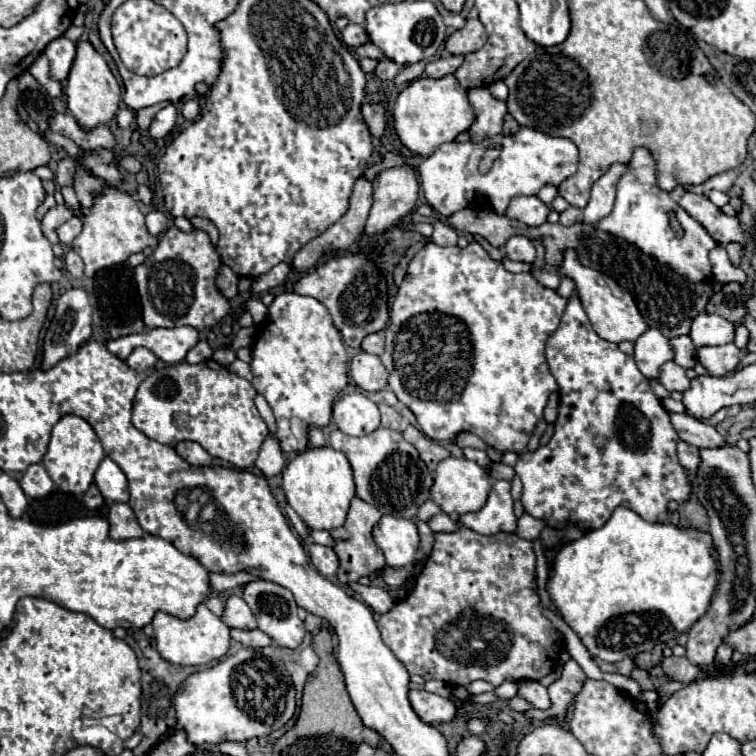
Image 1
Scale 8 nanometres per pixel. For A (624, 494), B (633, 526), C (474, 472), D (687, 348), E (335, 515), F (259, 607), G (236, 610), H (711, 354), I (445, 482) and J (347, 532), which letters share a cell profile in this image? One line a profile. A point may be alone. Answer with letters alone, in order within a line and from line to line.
A
B
C I
D
E
F
G
H
J

